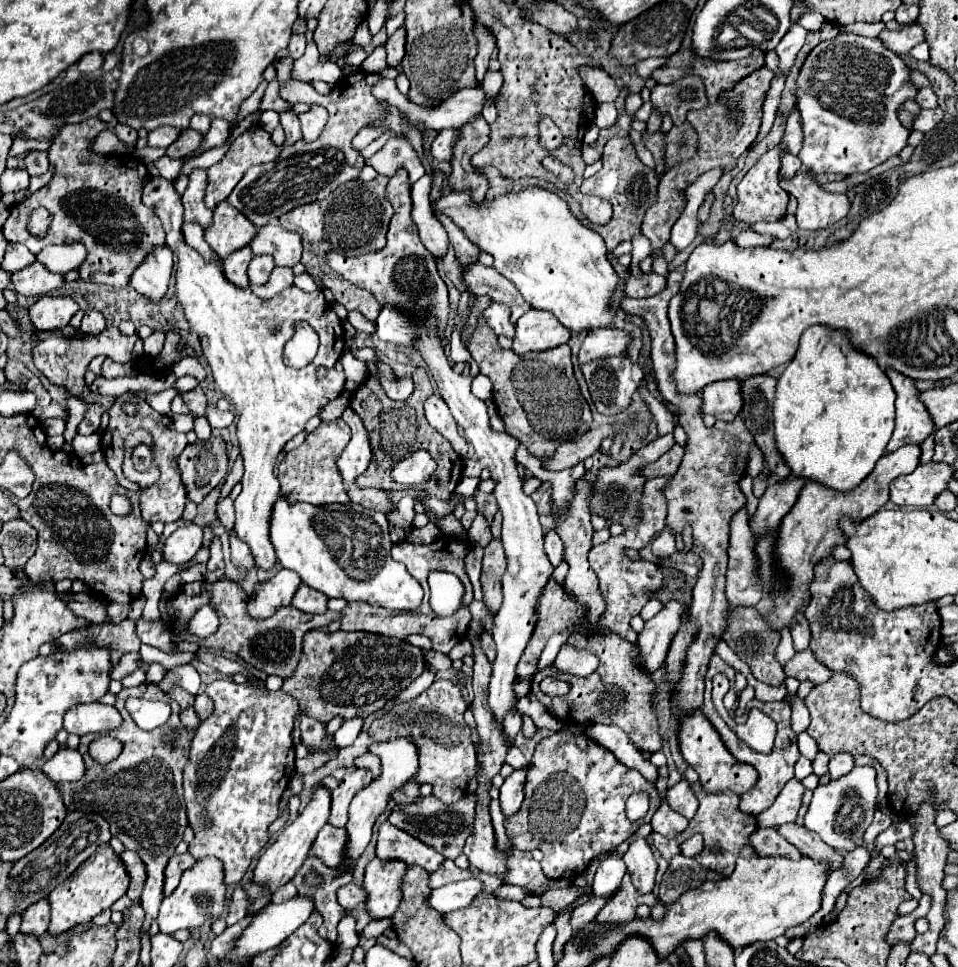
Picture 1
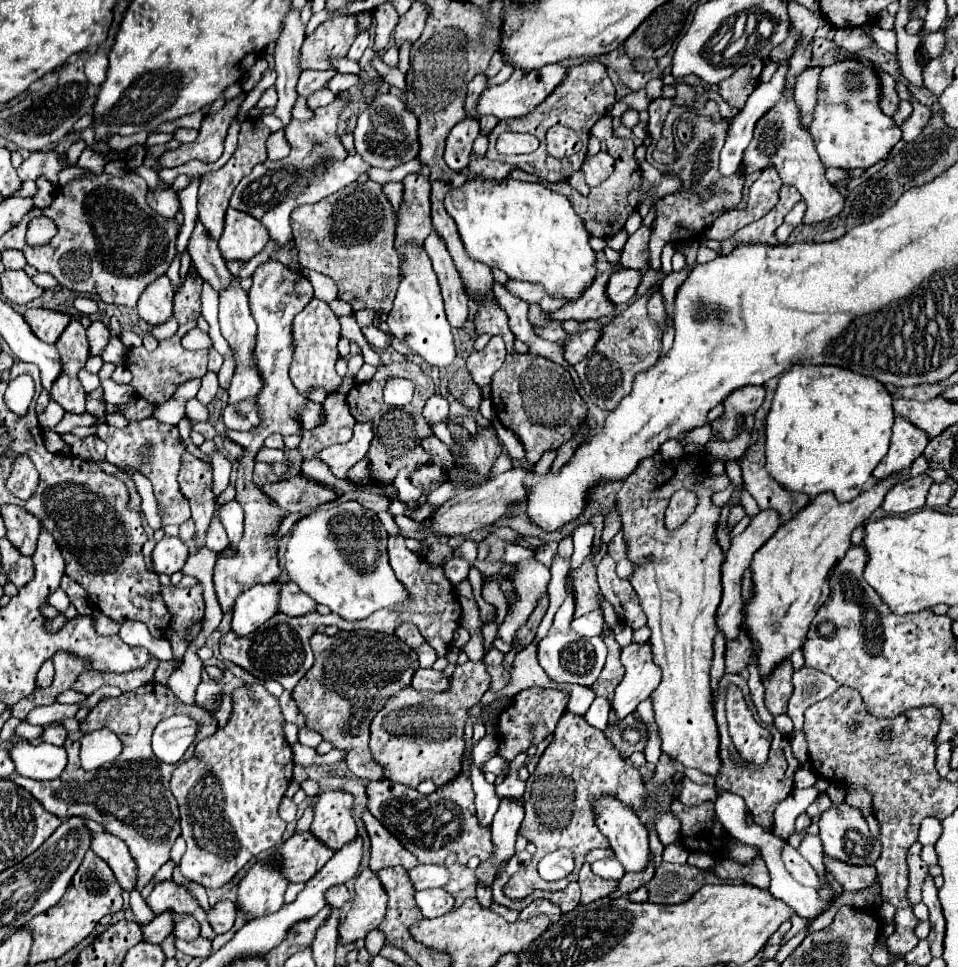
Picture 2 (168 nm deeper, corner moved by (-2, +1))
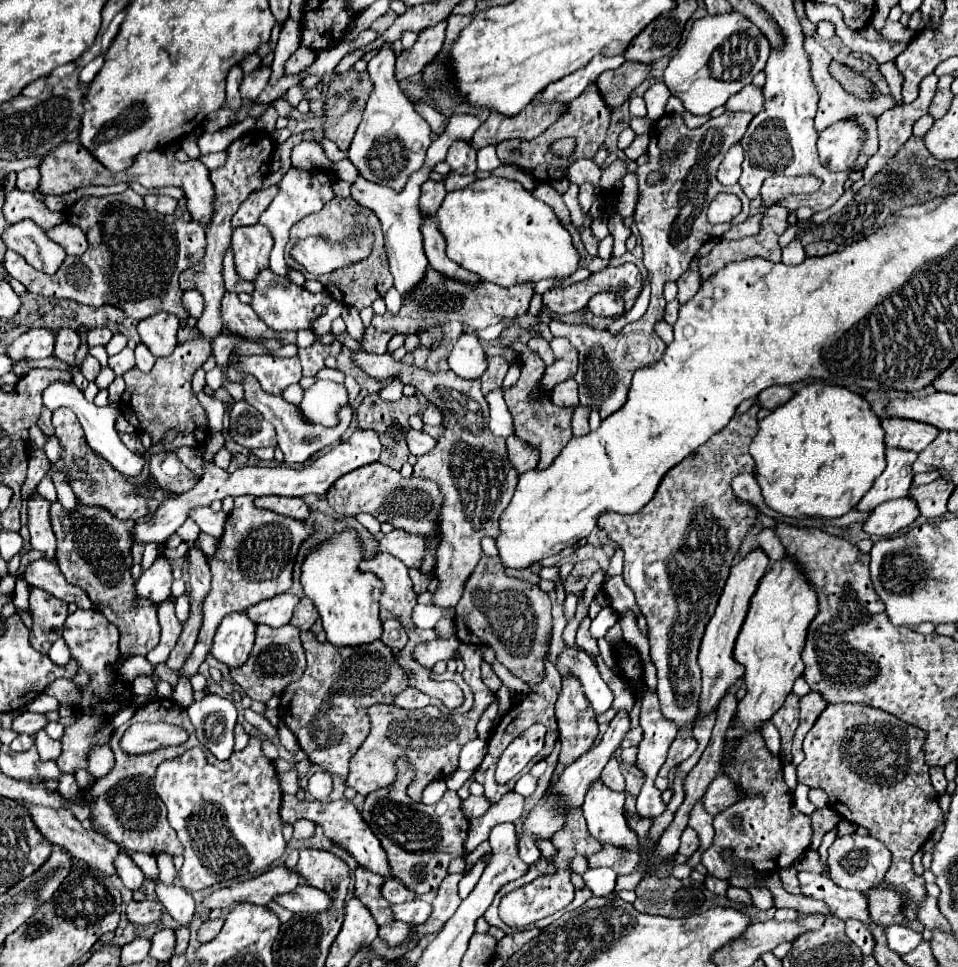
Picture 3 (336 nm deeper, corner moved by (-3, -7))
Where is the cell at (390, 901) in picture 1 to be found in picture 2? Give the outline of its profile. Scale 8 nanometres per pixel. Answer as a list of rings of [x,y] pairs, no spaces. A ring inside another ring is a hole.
[[[370,868],[362,870],[356,878],[356,896],[352,900],[352,908],[346,914],[346,920],[340,926],[340,938],[342,942],[354,942],[358,938],[364,938],[370,930],[378,928],[386,916],[386,904],[388,896]]]

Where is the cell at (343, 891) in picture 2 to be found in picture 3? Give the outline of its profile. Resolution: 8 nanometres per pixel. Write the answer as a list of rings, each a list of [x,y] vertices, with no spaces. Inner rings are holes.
[[[299,884],[289,894],[275,896],[275,902],[289,912],[323,912],[331,904],[331,900],[325,892],[307,888],[307,884]]]

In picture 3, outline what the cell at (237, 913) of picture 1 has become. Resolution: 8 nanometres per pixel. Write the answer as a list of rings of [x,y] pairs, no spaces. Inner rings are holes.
[[[217,918],[217,920],[209,920],[209,922],[203,922],[201,928],[197,930],[197,940],[203,944],[203,942],[209,942],[213,940],[223,928],[223,920]]]

